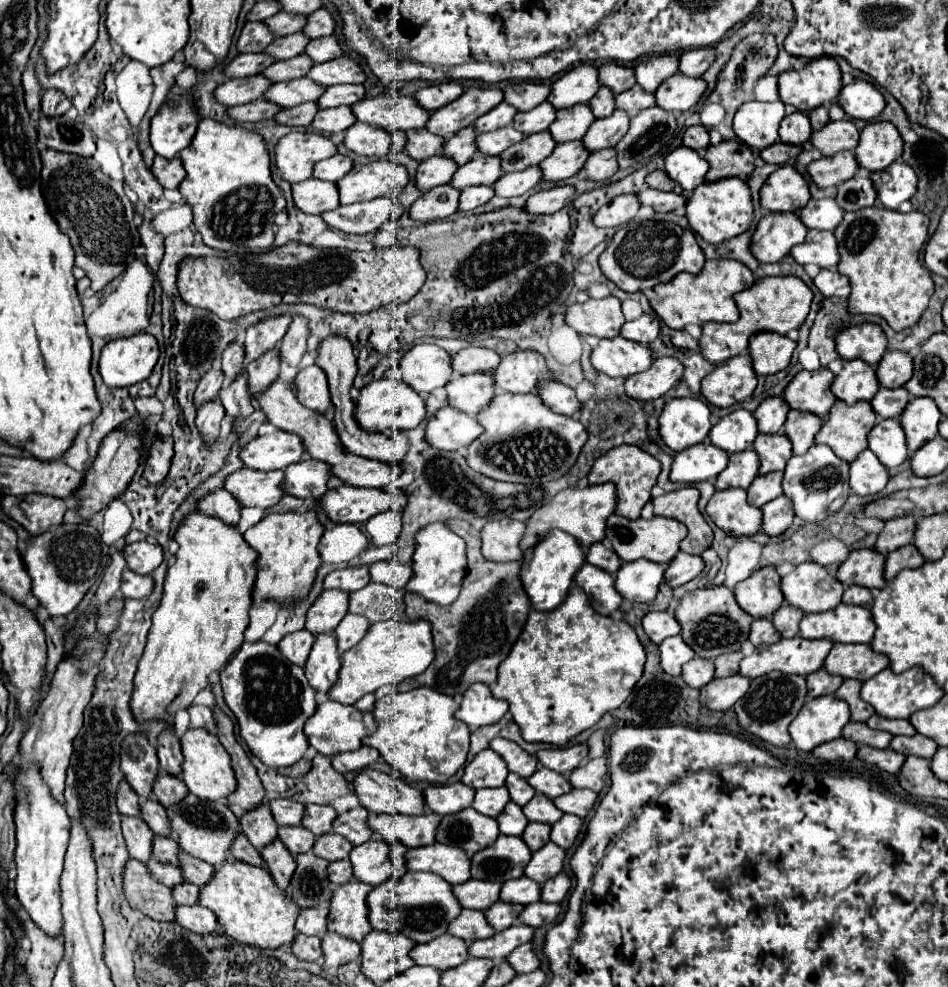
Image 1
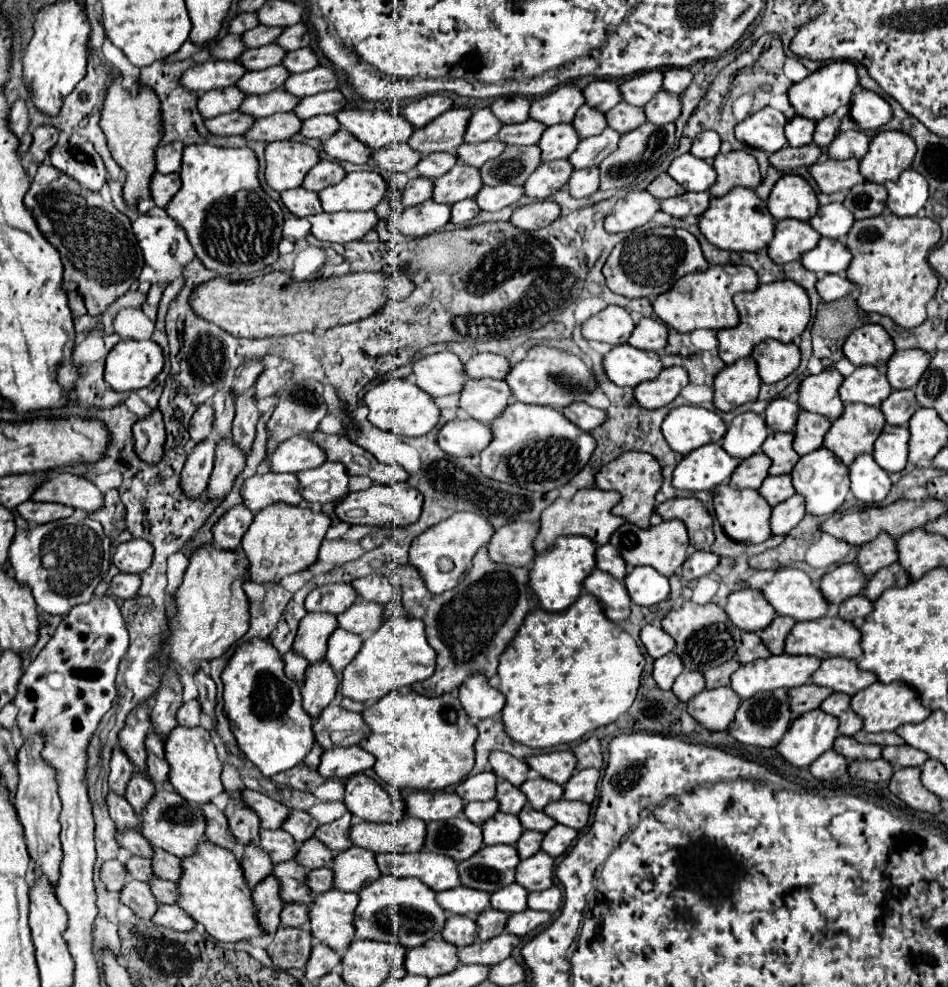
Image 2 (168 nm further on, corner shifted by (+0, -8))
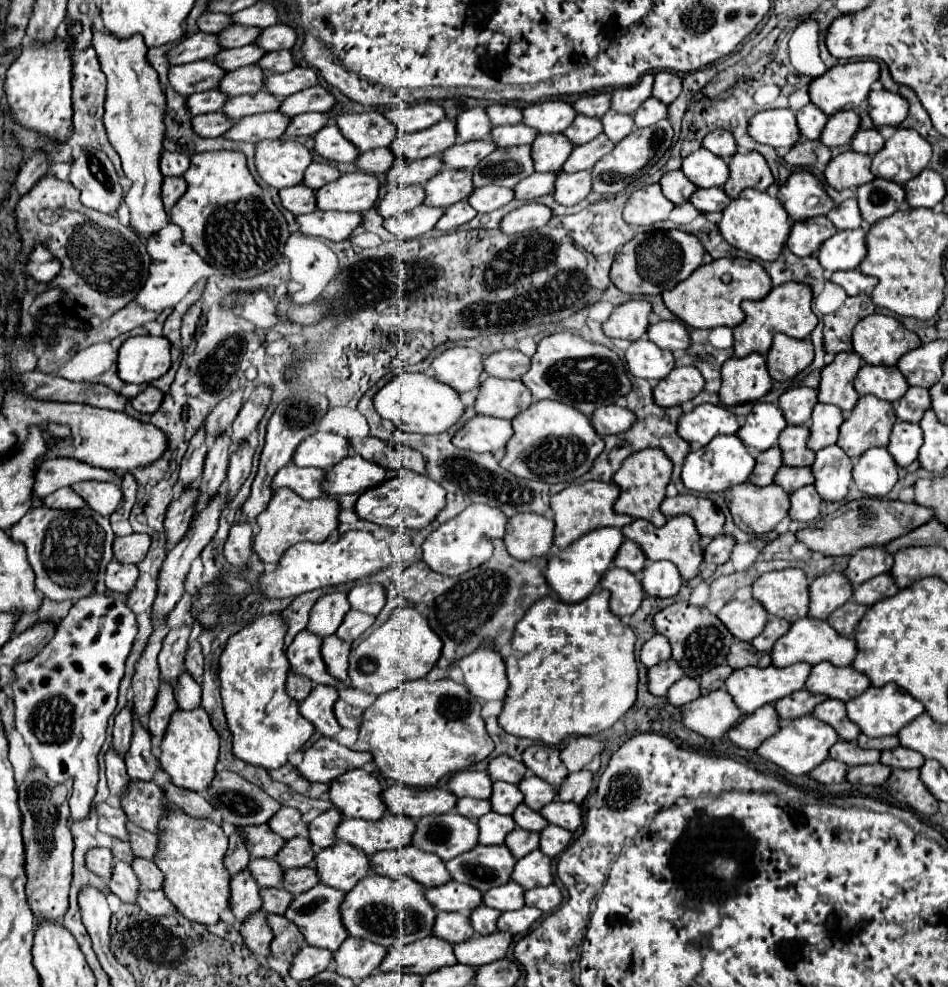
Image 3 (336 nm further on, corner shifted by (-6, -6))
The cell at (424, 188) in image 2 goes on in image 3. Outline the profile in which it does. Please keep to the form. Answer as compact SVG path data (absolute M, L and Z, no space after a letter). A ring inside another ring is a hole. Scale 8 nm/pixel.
M401 186L401 188L391 188L379 202L377 214L383 218L391 218L395 214L403 214L413 210L415 206L423 204L423 188L421 186Z

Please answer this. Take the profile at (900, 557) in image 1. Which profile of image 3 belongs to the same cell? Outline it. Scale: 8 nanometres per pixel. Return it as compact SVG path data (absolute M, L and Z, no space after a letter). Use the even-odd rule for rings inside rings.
M879 574L865 584L853 586L853 600L863 606L873 606L875 602L895 596L897 592L899 592L899 588L895 586L891 574Z

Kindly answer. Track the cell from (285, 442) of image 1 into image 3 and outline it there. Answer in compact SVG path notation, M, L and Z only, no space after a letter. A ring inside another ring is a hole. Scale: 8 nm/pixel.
M317 432L299 444L293 464L331 470L347 454L349 454L347 438L343 438L339 434L331 434L331 432Z

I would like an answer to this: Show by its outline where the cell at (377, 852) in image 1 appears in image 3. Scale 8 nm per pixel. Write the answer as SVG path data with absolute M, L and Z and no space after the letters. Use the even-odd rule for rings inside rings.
M335 842L333 846L315 854L315 870L319 882L337 890L351 890L359 878L365 878L369 872L369 858L359 848L351 844Z

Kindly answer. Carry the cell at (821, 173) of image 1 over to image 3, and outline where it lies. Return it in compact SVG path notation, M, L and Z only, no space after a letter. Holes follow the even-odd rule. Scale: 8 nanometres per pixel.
M853 150L843 152L827 164L825 178L835 190L859 188L875 178L871 174L871 156Z

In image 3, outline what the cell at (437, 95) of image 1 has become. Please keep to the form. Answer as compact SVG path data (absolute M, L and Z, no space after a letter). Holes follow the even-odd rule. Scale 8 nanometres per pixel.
M419 102L405 108L391 108L385 118L391 120L399 132L419 132L441 122L445 118L445 112L435 102Z

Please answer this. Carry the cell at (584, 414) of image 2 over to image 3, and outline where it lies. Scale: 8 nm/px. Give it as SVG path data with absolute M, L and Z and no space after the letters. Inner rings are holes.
M615 404L603 406L595 410L595 414L591 416L591 424L595 426L599 436L627 432L635 422L637 422L637 416L629 408L615 406Z

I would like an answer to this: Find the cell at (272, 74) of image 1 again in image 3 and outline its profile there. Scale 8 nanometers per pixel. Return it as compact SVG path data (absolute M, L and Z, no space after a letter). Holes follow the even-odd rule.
M243 66L233 72L225 72L225 76L219 82L219 90L227 96L239 96L239 94L255 94L263 88L265 72L259 70L259 66Z

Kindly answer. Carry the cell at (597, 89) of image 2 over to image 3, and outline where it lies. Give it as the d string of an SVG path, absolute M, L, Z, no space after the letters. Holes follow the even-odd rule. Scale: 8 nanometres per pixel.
M597 92L597 94L587 94L587 96L581 96L573 108L577 114L583 114L583 116L593 116L593 118L601 118L611 106L611 94L607 92Z

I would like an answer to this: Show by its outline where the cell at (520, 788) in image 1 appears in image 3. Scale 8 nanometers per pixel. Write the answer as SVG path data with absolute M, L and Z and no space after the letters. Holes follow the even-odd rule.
M493 782L493 792L491 792L491 810L497 814L511 814L517 804L523 802L523 794L515 784L507 782Z

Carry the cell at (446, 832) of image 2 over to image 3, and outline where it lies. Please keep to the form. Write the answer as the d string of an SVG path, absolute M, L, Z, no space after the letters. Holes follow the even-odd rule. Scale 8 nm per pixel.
M457 812L447 814L431 814L423 816L415 824L413 832L413 846L437 854L443 862L455 858L451 852L467 852L477 844L479 828L473 820L463 818Z

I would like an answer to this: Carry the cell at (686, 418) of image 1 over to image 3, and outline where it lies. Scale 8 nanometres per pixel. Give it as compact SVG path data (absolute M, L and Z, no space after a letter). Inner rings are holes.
M701 404L679 418L679 436L693 448L709 444L717 434L737 434L739 420L725 406Z

